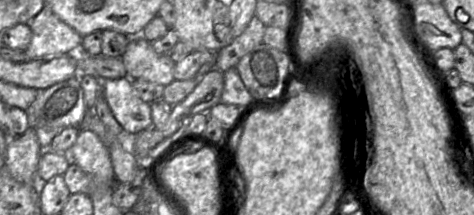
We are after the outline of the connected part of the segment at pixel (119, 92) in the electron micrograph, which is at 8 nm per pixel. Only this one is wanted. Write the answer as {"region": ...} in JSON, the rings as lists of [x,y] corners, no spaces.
{"region":[[[96,77],[100,82],[100,93],[105,97],[117,122],[128,133],[137,133],[150,128],[151,103],[144,102],[133,89],[129,77]]]}

